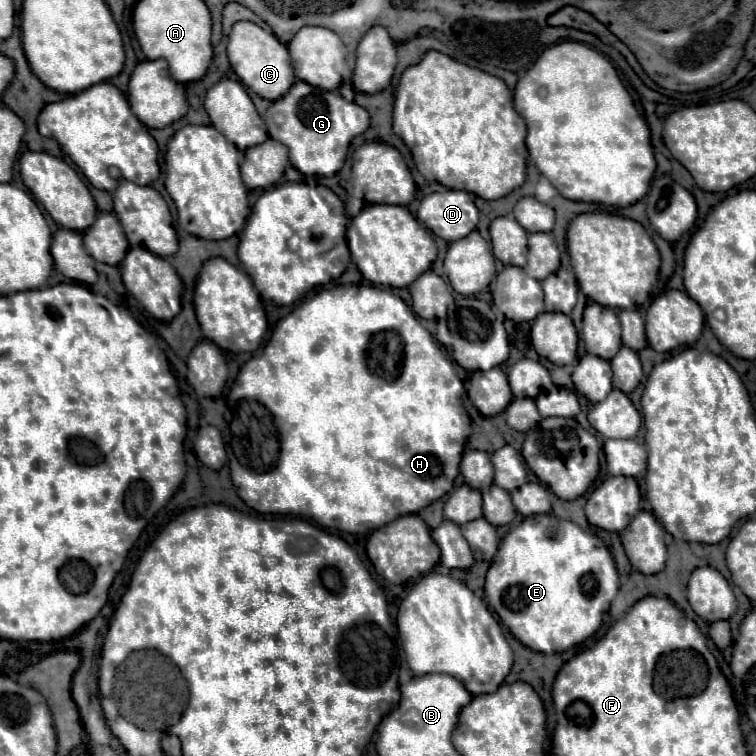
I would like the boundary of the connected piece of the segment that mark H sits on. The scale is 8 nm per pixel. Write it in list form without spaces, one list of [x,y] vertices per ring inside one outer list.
[[[338,285],[316,293],[278,321],[262,355],[242,365],[234,384],[228,395],[228,407],[234,415],[234,423],[230,423],[234,443],[230,443],[232,451],[228,451],[230,475],[240,499],[259,514],[298,515],[320,527],[359,535],[374,531],[396,517],[424,509],[454,487],[454,477],[459,473],[460,459],[472,431],[471,419],[462,405],[466,393],[464,383],[430,331],[418,323],[412,309],[391,291],[372,285]]]

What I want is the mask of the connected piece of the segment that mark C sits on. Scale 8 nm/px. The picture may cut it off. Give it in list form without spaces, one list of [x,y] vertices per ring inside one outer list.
[[[238,21],[232,27],[230,41],[228,41],[228,59],[238,75],[238,79],[252,89],[256,95],[276,101],[288,93],[288,89],[294,83],[294,71],[292,71],[292,61],[288,57],[286,45],[282,45],[272,33],[264,31],[256,23],[250,21]]]

